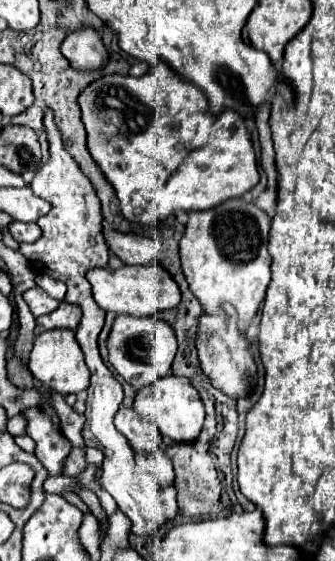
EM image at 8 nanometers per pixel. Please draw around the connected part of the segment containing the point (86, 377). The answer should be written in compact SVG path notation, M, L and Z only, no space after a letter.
M52 329L52 331L40 333L30 351L28 367L34 375L34 379L38 379L42 385L50 387L52 391L56 391L60 395L80 393L80 391L88 389L88 385L90 385L90 369L86 367L82 349L80 349L78 341L74 339L74 331L70 331L70 329Z

